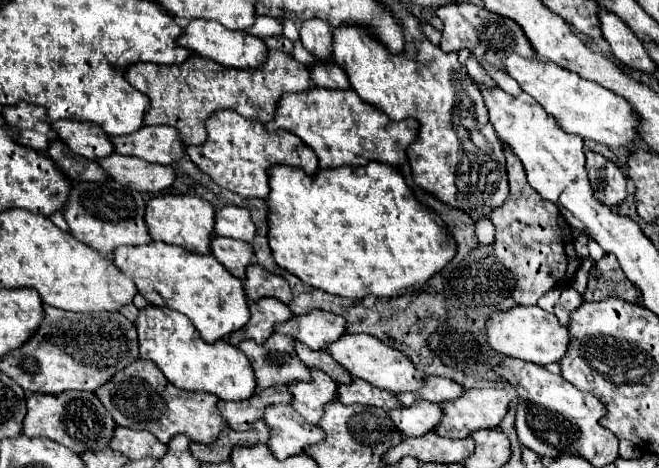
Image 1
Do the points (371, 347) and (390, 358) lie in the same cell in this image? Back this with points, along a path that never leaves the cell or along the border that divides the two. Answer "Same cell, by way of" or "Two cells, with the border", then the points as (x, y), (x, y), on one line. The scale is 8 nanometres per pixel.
Same cell, by way of (380, 358)

